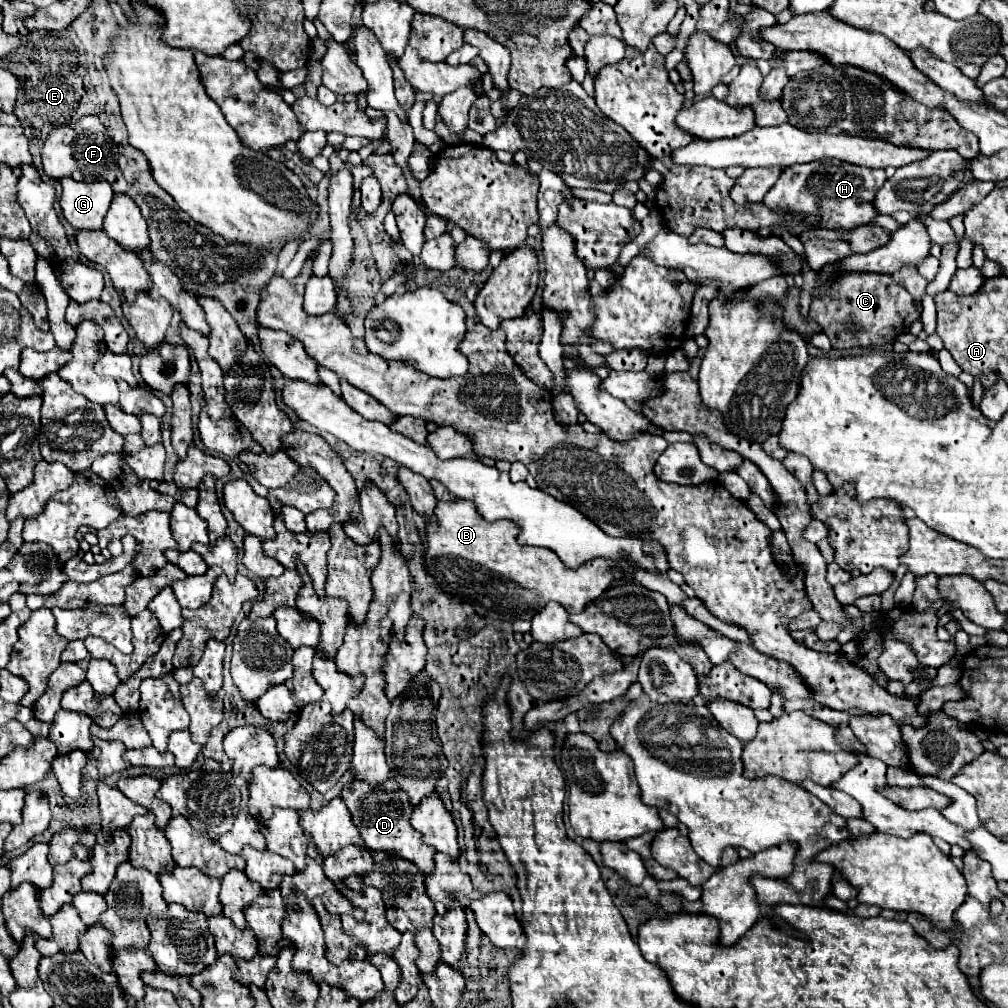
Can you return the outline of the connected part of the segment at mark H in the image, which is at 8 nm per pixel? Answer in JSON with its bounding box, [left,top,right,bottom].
[763,160,887,230]

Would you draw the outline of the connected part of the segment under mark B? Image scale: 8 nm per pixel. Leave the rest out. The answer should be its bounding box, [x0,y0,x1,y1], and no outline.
[425,500,621,622]

